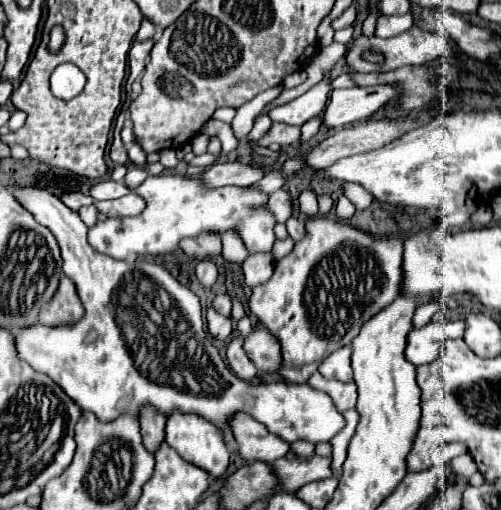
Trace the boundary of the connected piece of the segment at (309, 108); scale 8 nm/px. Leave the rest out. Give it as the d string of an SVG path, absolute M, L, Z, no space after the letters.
M331 70L326 72L324 80L320 84L316 84L314 88L310 88L306 94L302 94L300 98L278 106L270 112L270 120L272 122L284 122L284 124L292 124L292 126L302 126L306 120L318 116L324 106L326 106L326 98L328 92L332 90L330 83Z

